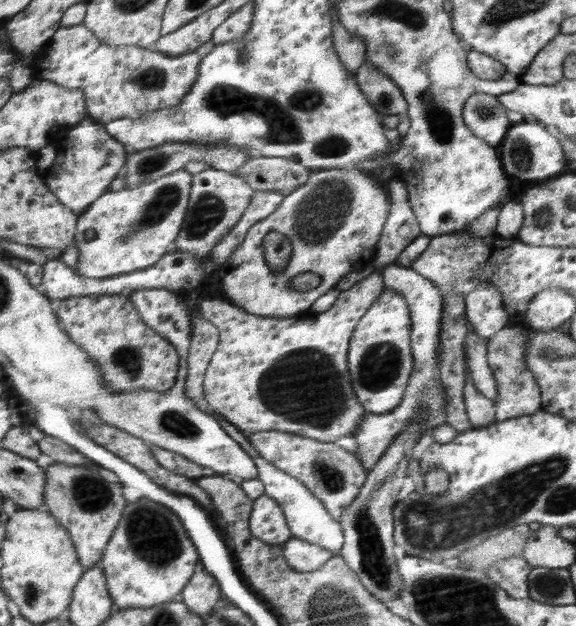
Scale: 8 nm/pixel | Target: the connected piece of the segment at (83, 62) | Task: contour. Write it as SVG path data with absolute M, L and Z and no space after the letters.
M82 22L57 28L56 34L41 46L50 48L50 54L41 65L32 69L32 73L38 80L49 80L60 88L84 92L88 118L105 125L113 120L135 119L154 111L180 106L181 100L198 78L201 58L215 46L210 39L195 51L181 55L162 54L132 45L112 46L99 41Z

